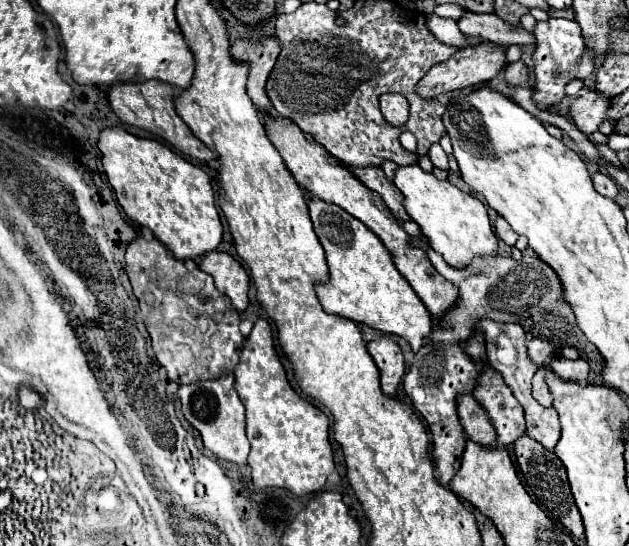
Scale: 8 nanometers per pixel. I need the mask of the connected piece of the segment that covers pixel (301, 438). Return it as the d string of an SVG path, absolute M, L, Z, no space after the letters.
M258 319L244 341L240 363L234 371L234 387L246 407L246 435L250 441L248 465L252 469L252 483L260 489L282 487L298 497L322 491L328 475L334 471L328 417L290 387L286 371L276 355L272 329L266 319Z

